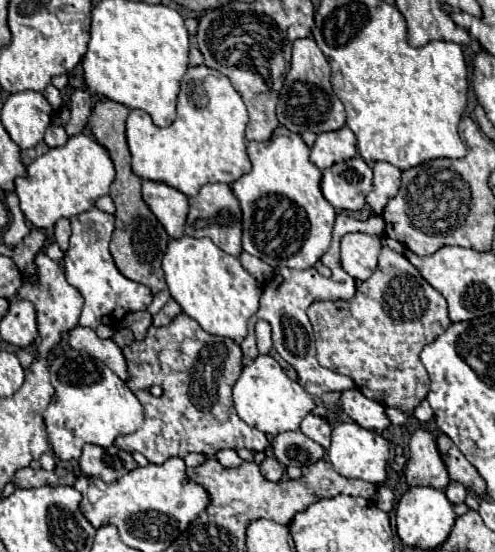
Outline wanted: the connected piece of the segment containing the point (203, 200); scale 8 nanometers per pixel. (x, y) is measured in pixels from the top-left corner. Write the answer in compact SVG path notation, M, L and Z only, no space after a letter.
M206 184L200 188L196 196L190 198L190 214L186 220L186 234L192 238L210 238L218 248L232 256L240 256L242 252L242 214L236 196L232 194L228 184Z

